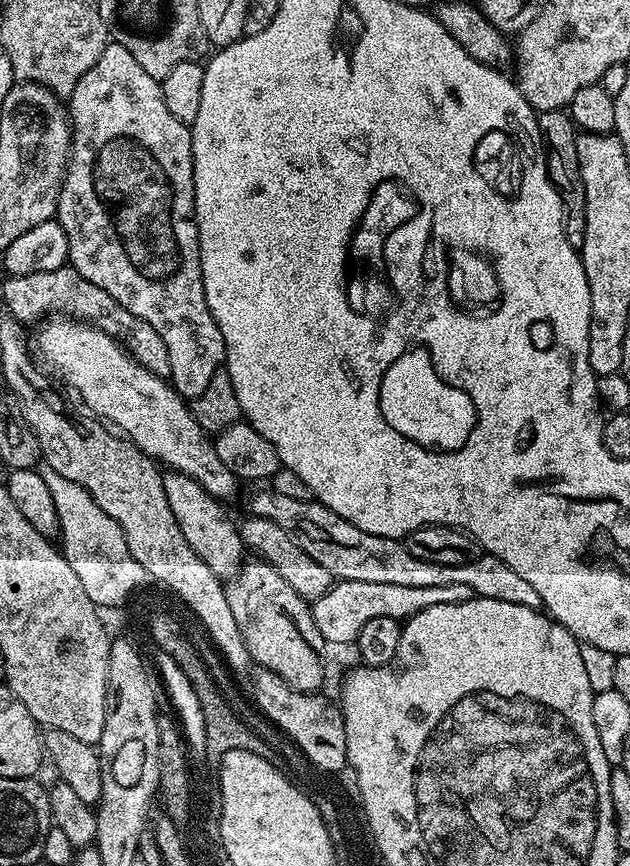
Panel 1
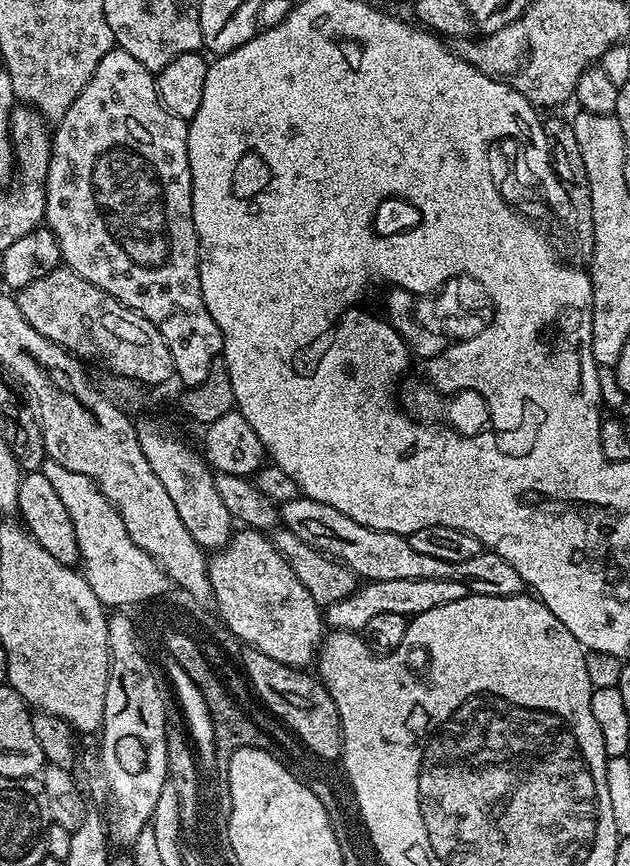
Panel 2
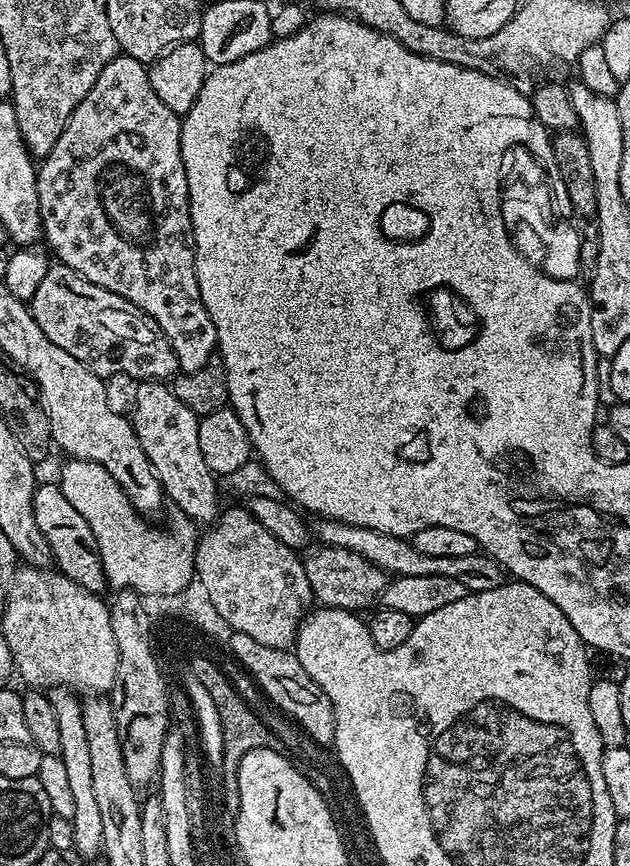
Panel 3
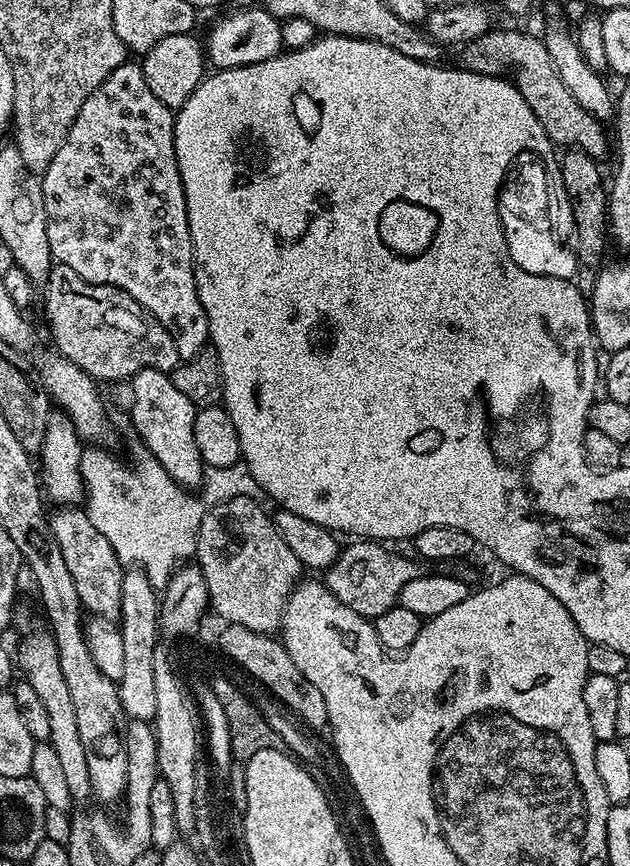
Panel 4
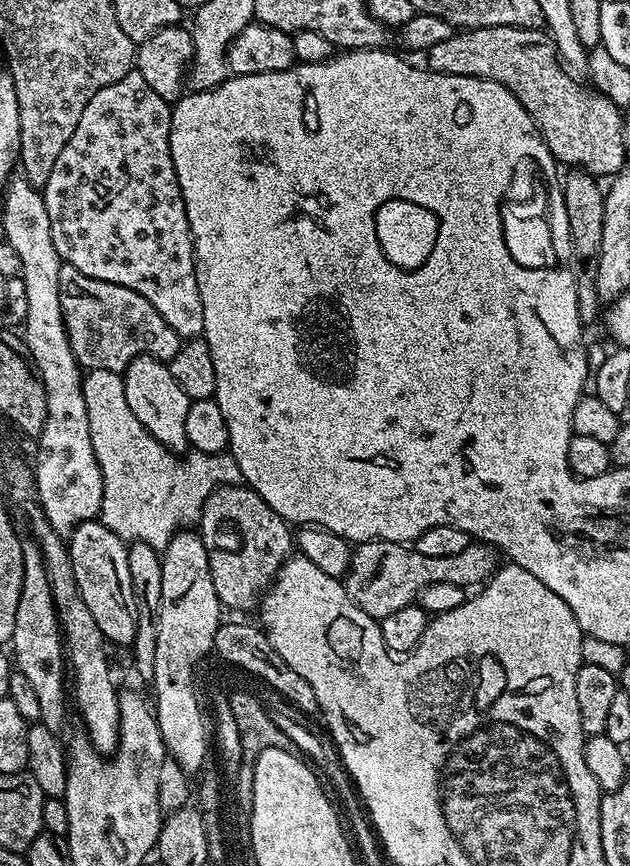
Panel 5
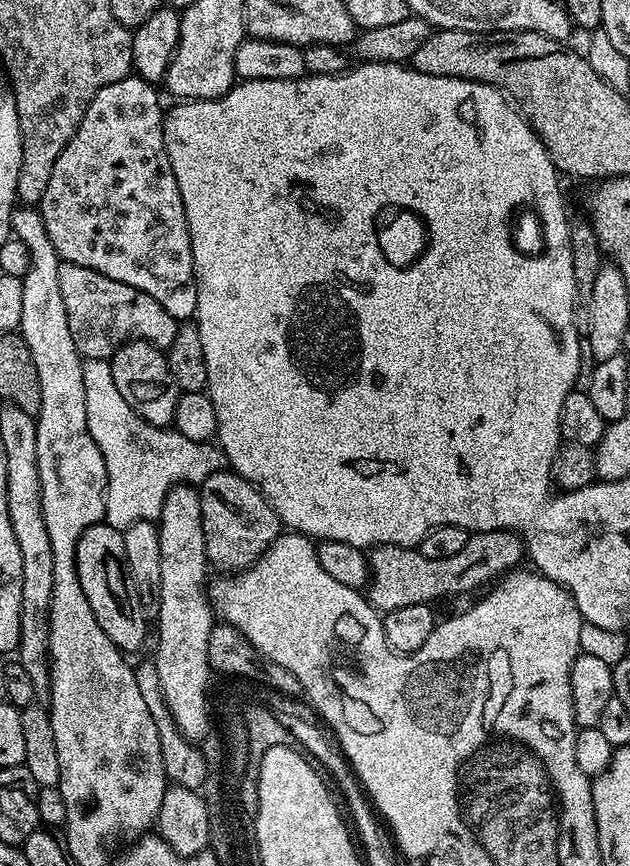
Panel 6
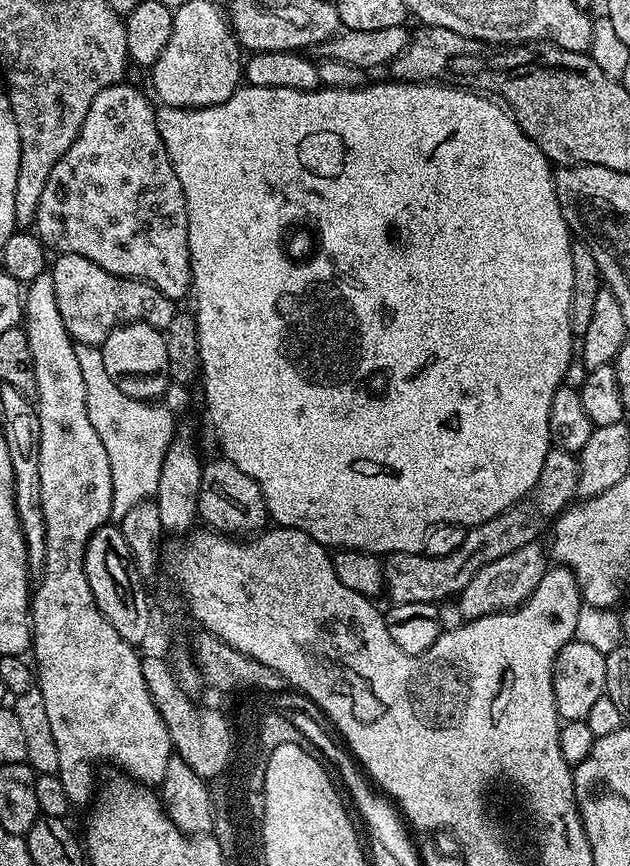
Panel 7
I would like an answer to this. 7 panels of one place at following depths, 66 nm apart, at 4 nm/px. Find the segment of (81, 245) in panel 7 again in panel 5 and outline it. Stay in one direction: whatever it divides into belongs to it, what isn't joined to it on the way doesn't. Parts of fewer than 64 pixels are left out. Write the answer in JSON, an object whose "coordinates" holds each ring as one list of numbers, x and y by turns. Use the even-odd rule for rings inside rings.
{"coordinates":[[135,70,127,72,122,78,118,78,118,82,98,90,98,94,94,94,94,98,86,102,86,110,82,110,78,130,70,134,70,142,66,142,62,154,58,154,58,162,54,162,54,171,50,173,50,182,46,182,42,191,46,202,46,214,50,214,50,238,54,238,54,250,58,250,61,261,74,266,74,270,78,270,83,276,98,278,102,282,114,282,118,286,126,286,142,294,142,298,146,298,146,302,150,302,150,306,154,306,154,310,158,310,158,314,166,318,166,326,173,328,180,335,181,341,185,341,197,339,204,331,204,323,202,298,198,294,196,281,196,254,192,250,192,231,186,218,186,206,170,154,171,117,172,109,169,101,154,94,154,90,150,90,148,83,142,79,142,74,138,74]]}

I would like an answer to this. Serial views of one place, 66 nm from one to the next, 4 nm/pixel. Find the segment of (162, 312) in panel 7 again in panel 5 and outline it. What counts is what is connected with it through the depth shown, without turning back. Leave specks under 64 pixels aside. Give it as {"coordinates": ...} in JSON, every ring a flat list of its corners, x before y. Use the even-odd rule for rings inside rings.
{"coordinates":[[61,263,58,294,64,325,68,327,70,350,74,350,74,358,81,369,101,368,123,373,124,367,136,356,152,356,167,362,178,354,182,343,180,335,166,326,166,318,134,290,83,276,74,266]]}

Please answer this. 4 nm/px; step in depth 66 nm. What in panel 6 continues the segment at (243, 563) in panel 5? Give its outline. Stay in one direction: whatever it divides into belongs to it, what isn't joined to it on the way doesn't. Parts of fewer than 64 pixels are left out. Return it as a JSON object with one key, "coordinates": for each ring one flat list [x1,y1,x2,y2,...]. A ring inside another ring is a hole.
{"coordinates":[[225,470,210,474,198,486,202,506,202,530,208,559,228,574,250,568,282,534,278,514,268,499,246,478]]}

